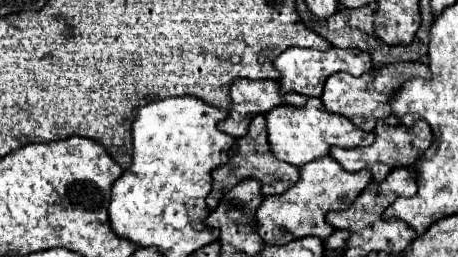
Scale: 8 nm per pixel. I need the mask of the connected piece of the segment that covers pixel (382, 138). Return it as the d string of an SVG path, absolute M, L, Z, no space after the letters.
M419 119L415 125L405 127L405 125L385 125L383 121L377 123L375 127L375 141L369 147L355 147L355 149L331 149L331 157L345 169L345 171L361 171L367 169L371 173L371 183L381 183L385 175L395 169L395 167L407 167L415 161L417 153L423 153L433 141L429 125Z

